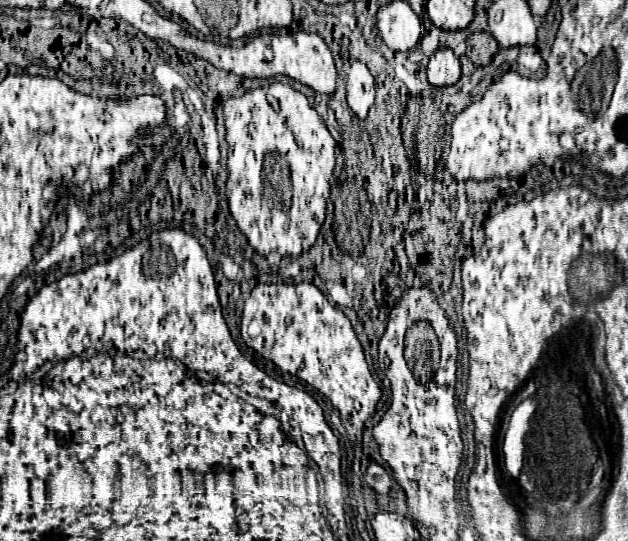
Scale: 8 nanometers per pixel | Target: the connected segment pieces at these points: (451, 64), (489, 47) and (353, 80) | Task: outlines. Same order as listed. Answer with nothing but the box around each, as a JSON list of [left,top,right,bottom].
[[427,47,461,85],[465,31,499,65],[347,61,375,119]]

